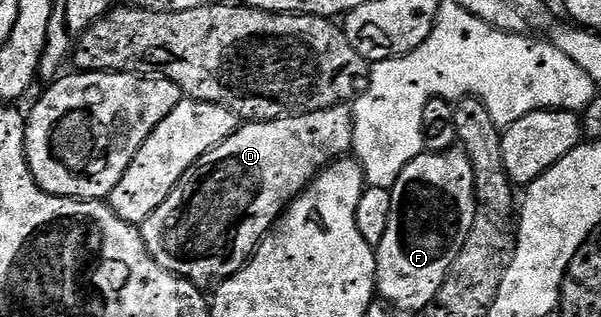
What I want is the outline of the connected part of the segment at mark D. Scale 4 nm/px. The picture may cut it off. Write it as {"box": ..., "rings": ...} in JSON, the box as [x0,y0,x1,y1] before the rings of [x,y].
{"box":[140,105,354,289],"rings":[[[337,105],[330,109],[322,109],[321,111],[308,111],[304,115],[283,115],[280,119],[262,119],[245,122],[234,134],[226,137],[226,141],[222,141],[222,145],[218,145],[206,152],[202,157],[198,157],[198,161],[194,161],[194,165],[190,165],[190,169],[186,169],[186,173],[182,173],[178,185],[174,185],[174,189],[170,189],[170,197],[166,197],[166,201],[162,201],[162,205],[158,205],[158,209],[154,209],[154,213],[150,213],[148,220],[140,227],[140,236],[144,238],[144,244],[150,253],[150,257],[154,257],[154,261],[158,261],[158,265],[162,265],[162,269],[190,280],[191,283],[195,283],[201,289],[215,288],[231,275],[238,273],[244,268],[244,264],[252,258],[252,254],[256,252],[258,244],[271,231],[277,219],[283,215],[286,208],[308,188],[308,184],[329,163],[345,158],[351,152],[353,141],[354,121],[352,120],[351,106],[348,105]]]}

